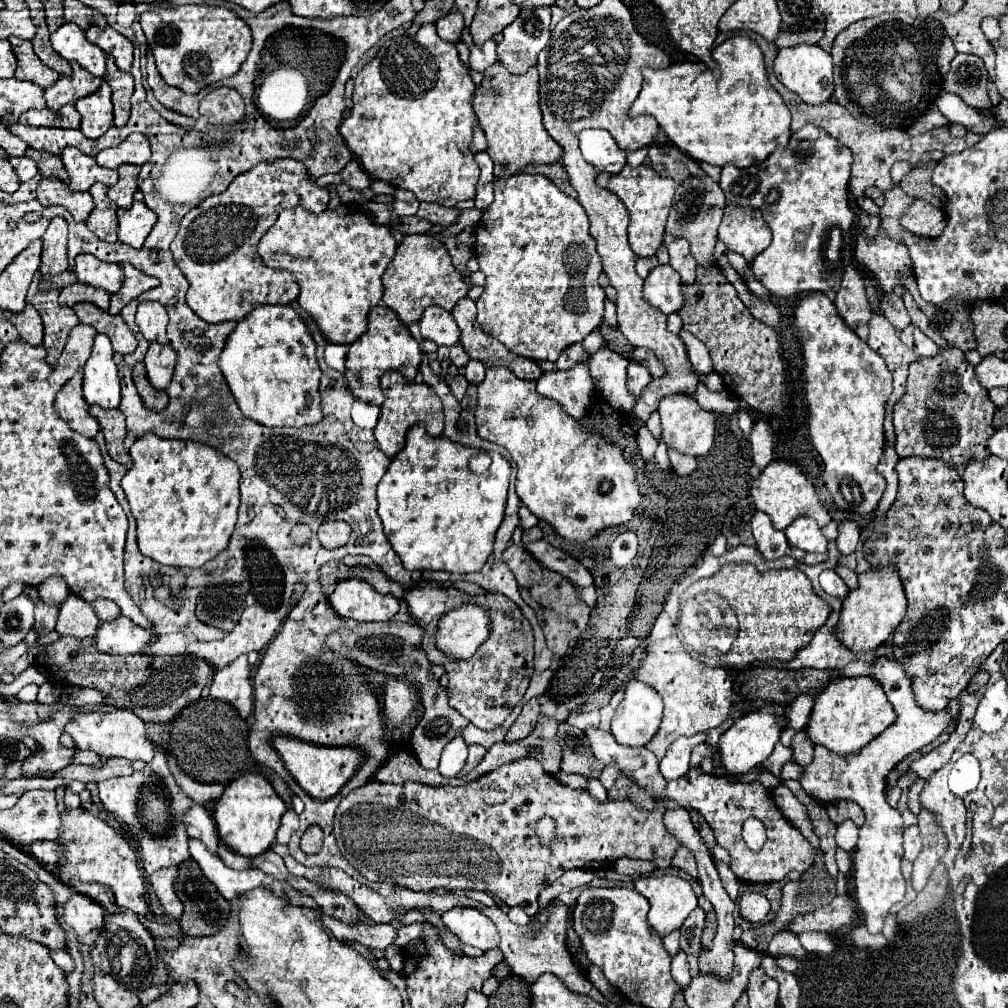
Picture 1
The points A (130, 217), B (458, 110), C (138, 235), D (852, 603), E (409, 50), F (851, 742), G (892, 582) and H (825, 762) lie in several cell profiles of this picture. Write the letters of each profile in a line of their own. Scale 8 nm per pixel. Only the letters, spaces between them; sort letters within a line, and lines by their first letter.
A C
B E
D G
F
H

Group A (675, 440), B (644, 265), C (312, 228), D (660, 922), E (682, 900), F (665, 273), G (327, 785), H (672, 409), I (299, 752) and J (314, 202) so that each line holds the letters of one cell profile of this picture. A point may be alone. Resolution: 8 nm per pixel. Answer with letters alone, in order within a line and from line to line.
A H
B
C
D E
F
G I
J

